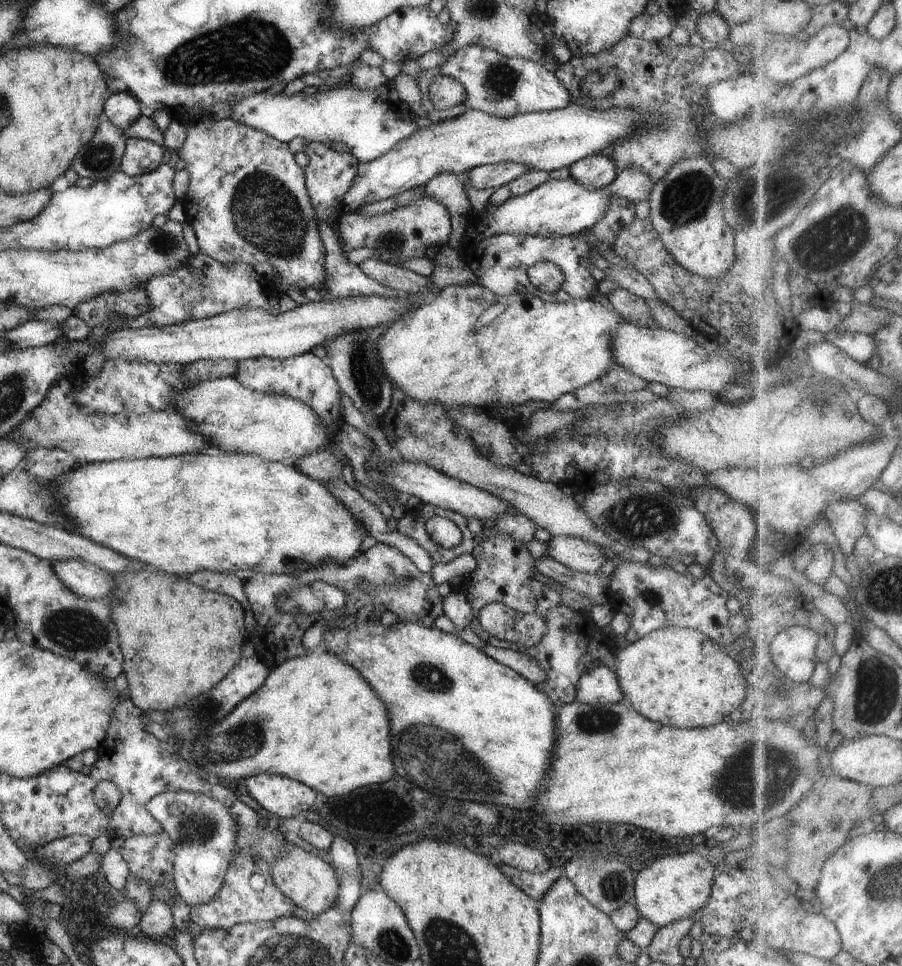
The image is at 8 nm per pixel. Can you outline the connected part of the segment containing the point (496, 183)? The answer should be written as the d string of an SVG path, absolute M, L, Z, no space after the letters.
M499 162L498 164L482 165L468 171L465 182L475 189L500 188L521 174L528 171L523 164L513 162Z

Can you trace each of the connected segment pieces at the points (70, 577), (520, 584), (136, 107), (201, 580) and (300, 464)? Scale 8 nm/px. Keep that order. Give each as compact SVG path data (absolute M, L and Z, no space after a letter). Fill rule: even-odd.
M68 559L51 563L61 583L78 596L104 600L117 587L113 575L88 561Z
M493 524L484 527L488 540L474 547L471 555L476 559L476 568L468 575L459 589L467 596L474 613L488 603L499 602L508 605L519 613L533 613L536 610L536 598L532 593L530 581L535 570L535 559L527 544L516 542L512 537L502 535ZM489 531L490 534L489 534Z
M115 92L104 101L103 118L125 131L141 116L140 103L127 92Z
M201 570L187 575L186 578L196 586L212 592L220 592L226 594L230 598L237 600L244 608L246 620L250 614L250 603L246 598L243 585L243 574L239 573L215 573L209 570Z
M324 450L306 453L303 457L296 459L292 466L306 476L322 481L324 484L342 477L342 464L340 460L336 455L332 455Z

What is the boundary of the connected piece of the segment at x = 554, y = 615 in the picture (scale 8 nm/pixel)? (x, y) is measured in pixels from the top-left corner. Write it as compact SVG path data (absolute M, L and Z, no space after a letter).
M564 604L557 606L546 612L545 617L547 620L546 634L543 634L542 640L537 645L528 649L493 637L482 628L476 616L472 619L470 626L485 644L522 651L536 658L539 667L545 672L545 679L536 683L536 688L548 696L554 708L559 710L575 700L577 680L581 674L599 666L611 668L613 671L617 670L618 647L614 636L605 635L601 628L592 621L590 614L575 611L571 606Z

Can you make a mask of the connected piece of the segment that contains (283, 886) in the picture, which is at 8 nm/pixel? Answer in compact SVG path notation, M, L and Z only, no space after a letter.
M289 844L287 852L270 865L275 885L300 908L320 916L337 901L339 880L333 866L297 845Z

